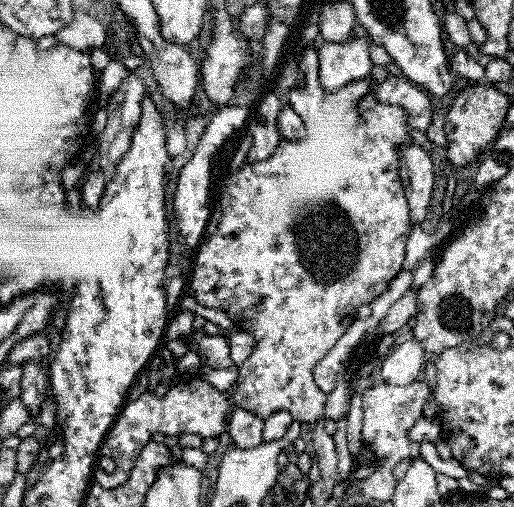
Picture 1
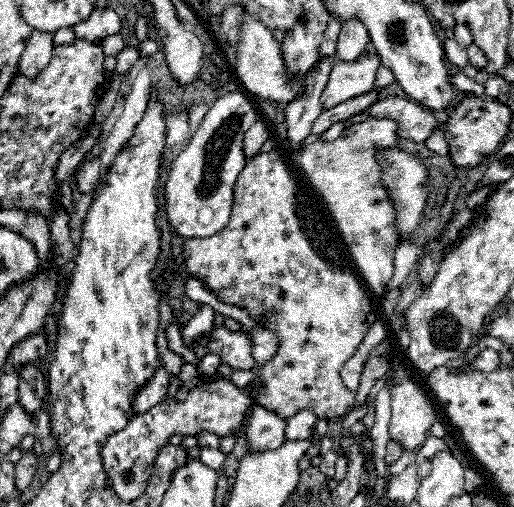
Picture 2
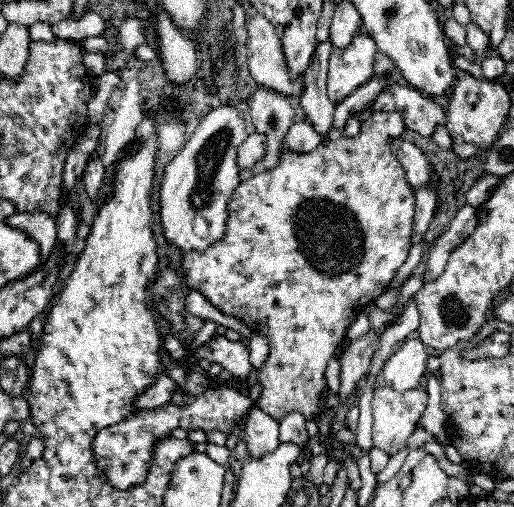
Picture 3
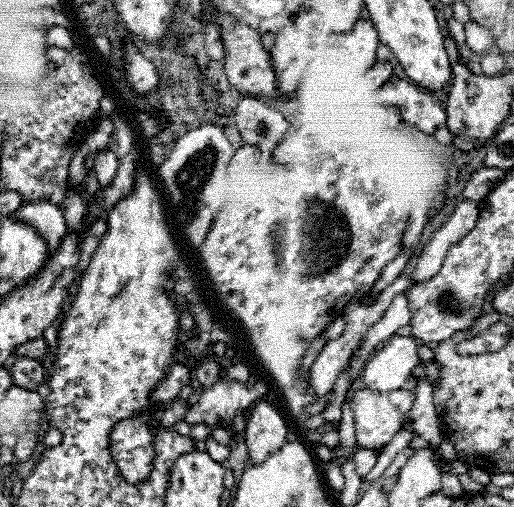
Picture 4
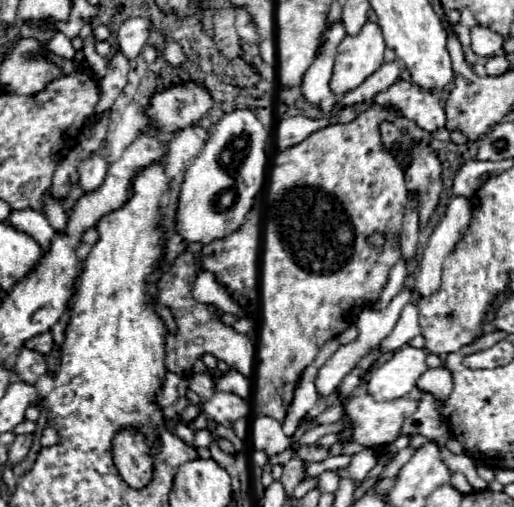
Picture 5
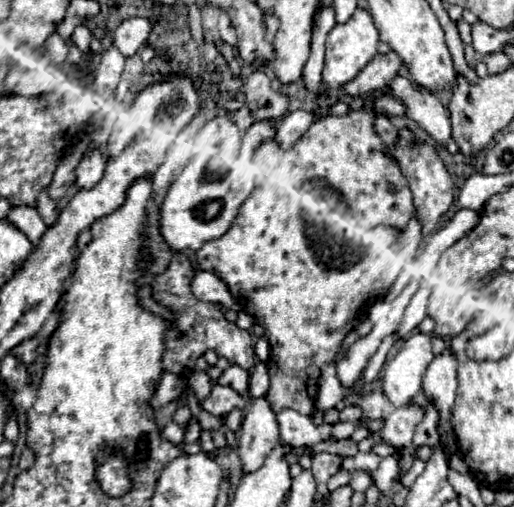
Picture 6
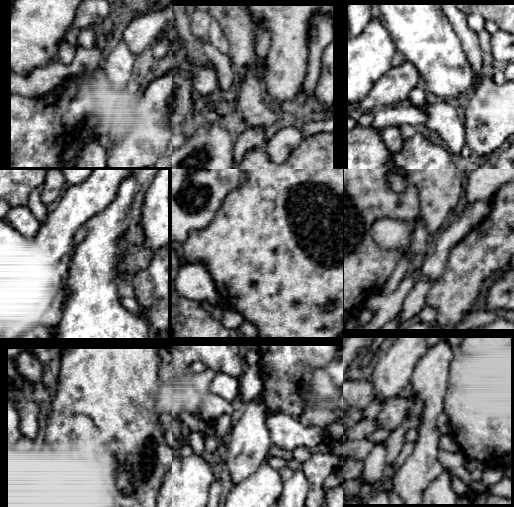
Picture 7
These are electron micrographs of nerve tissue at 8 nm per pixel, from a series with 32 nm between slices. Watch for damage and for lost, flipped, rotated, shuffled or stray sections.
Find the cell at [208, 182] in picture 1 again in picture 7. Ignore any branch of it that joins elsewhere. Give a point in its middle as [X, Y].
[187, 195]

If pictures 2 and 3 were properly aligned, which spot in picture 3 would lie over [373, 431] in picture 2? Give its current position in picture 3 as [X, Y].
[358, 439]

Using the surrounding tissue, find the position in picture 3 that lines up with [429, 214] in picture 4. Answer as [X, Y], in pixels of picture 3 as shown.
[432, 218]

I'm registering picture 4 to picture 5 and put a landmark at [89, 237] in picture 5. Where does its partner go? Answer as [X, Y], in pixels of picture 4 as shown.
[100, 229]

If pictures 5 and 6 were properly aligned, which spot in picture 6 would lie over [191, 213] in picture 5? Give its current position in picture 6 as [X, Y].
[178, 221]

